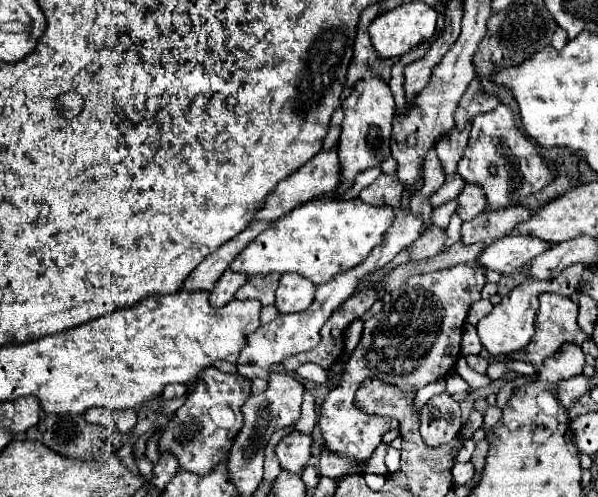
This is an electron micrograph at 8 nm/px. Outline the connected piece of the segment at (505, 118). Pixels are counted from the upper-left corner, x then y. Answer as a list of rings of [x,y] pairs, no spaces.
[[[499,105],[497,109],[473,119],[469,143],[457,171],[461,177],[465,177],[467,183],[479,183],[483,187],[493,209],[515,205],[521,197],[541,191],[559,175],[557,165],[543,161],[537,145],[521,131],[513,117],[513,111],[507,105]]]

